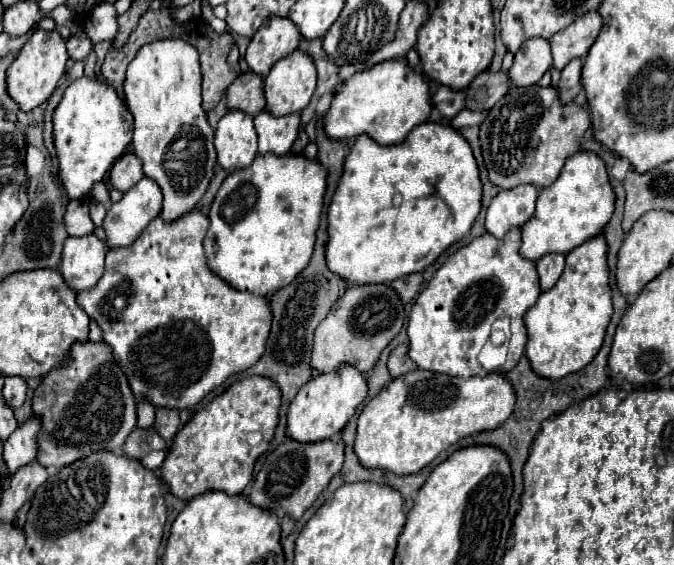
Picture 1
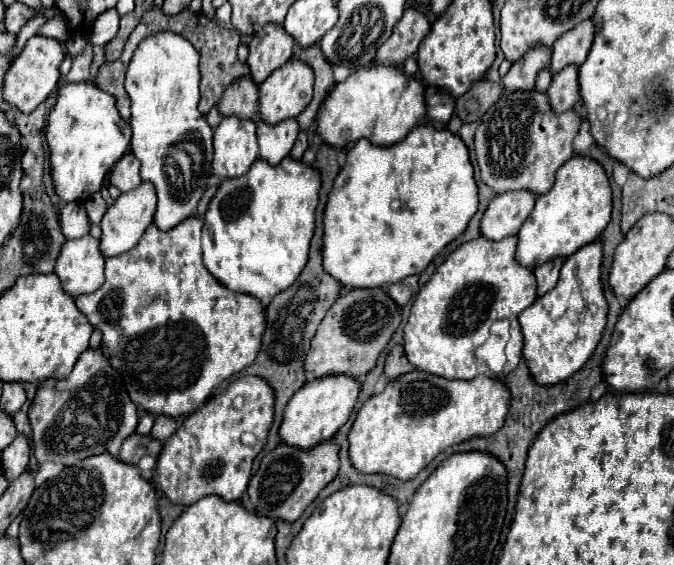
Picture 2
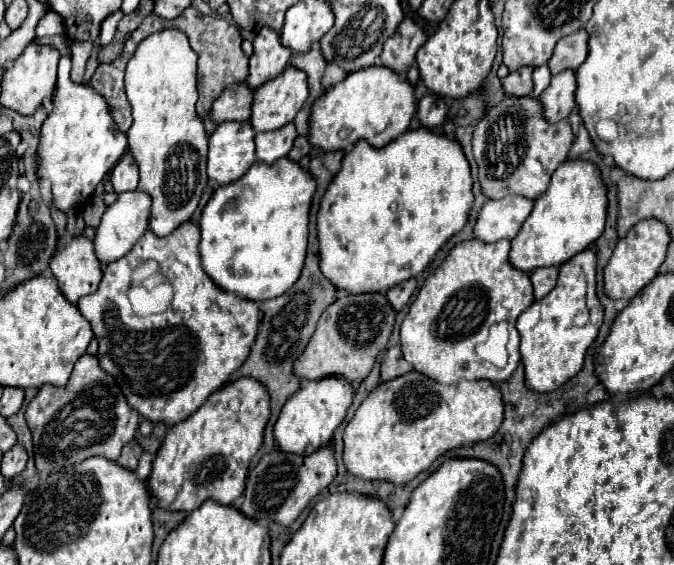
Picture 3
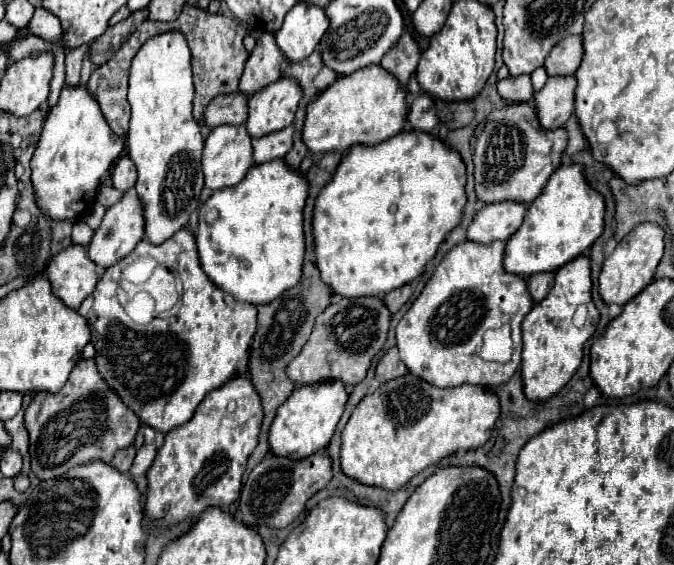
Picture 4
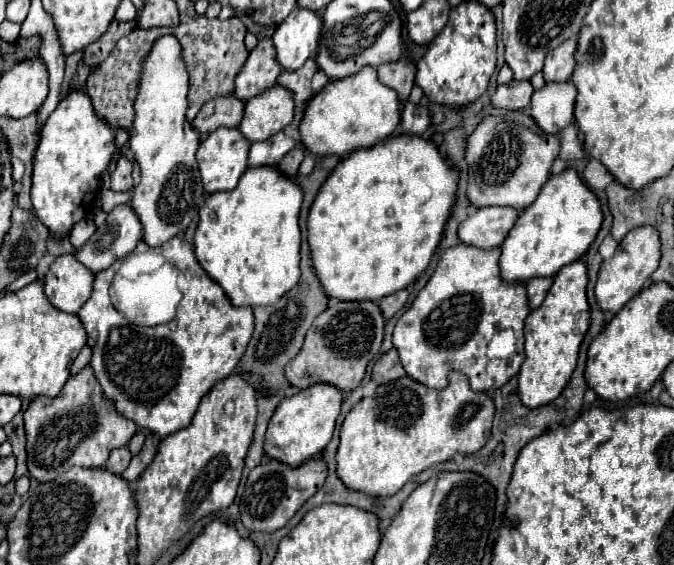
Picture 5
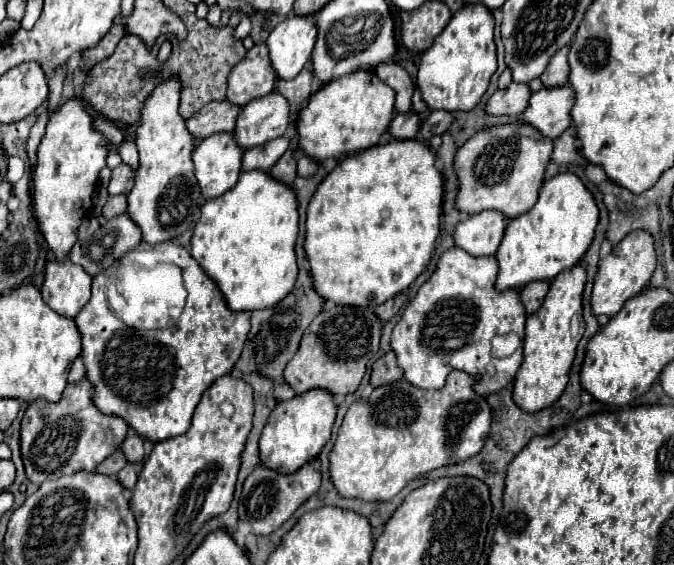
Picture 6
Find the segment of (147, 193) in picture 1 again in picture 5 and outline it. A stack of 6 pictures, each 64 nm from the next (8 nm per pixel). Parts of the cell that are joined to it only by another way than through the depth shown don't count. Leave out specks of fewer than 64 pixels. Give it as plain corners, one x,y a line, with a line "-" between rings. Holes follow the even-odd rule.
120,204
108,212
106,222
96,228
96,234
76,250
76,258
96,274
128,256
140,240
142,224
136,212
132,212
130,204

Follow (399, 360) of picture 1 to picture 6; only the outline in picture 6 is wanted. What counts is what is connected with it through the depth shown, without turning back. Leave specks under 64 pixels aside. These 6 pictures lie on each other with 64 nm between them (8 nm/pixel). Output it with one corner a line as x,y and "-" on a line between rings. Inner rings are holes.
390,350
390,352
386,352
384,356
380,356
374,362
372,374
370,374
370,384
376,388
376,386
384,386
384,384
396,382
400,378
404,378
404,372
402,372
402,368
396,362
396,354

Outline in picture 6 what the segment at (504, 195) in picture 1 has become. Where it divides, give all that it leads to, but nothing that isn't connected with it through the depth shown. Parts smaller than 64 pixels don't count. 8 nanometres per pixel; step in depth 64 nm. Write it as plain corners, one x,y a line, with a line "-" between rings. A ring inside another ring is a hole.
480,212
464,218
456,226
454,242
474,256
488,256
498,250
506,226
508,216
502,212

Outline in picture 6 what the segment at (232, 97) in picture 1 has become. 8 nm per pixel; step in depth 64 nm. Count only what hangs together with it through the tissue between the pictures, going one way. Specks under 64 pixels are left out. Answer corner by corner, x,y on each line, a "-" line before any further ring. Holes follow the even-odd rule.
230,100
212,102
200,108
192,118
188,118
186,128
200,140
216,132
232,132
238,114
240,114
240,106
232,104

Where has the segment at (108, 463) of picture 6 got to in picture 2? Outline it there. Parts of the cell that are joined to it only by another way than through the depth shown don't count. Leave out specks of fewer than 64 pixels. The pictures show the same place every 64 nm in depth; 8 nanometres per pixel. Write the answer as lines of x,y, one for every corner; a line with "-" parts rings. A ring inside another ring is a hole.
134,432
132,436
128,436
128,440
124,440
118,458
124,460
124,462
128,462
128,464
138,464
138,460
144,454
158,456
160,452
162,452
162,442
160,440

